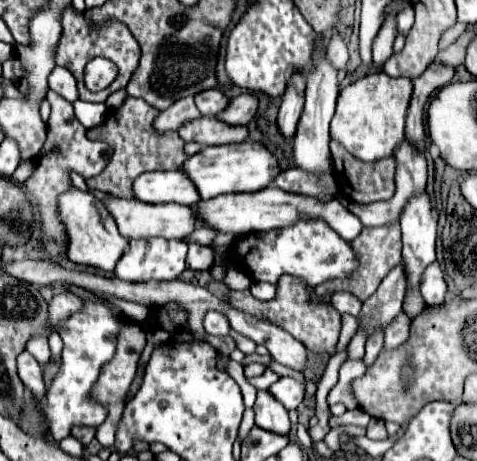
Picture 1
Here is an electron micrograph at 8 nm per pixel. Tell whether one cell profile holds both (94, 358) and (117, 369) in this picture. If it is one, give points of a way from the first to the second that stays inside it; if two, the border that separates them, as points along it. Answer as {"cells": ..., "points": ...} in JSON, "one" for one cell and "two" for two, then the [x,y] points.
{"cells":"two","points":[[104,422],[108,417],[108,407],[93,397],[92,390],[99,380],[102,366],[111,362],[112,358],[116,355],[117,341],[126,320]]}

